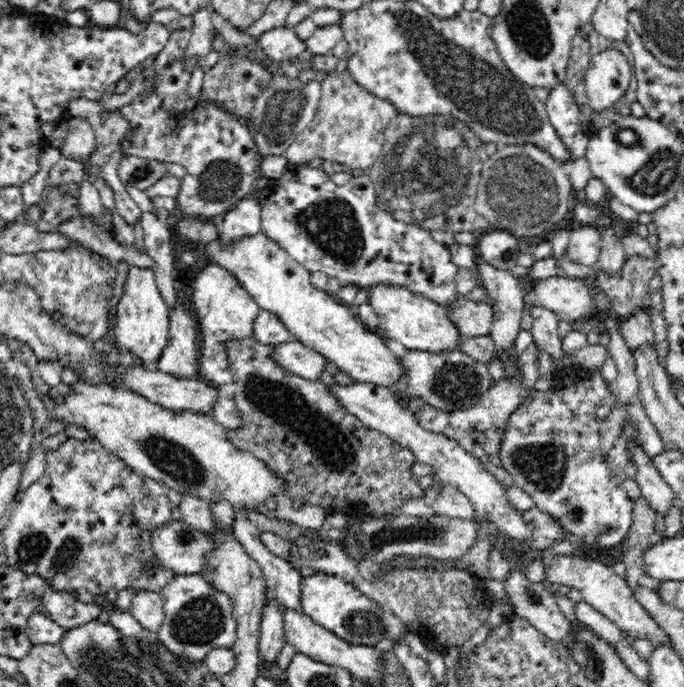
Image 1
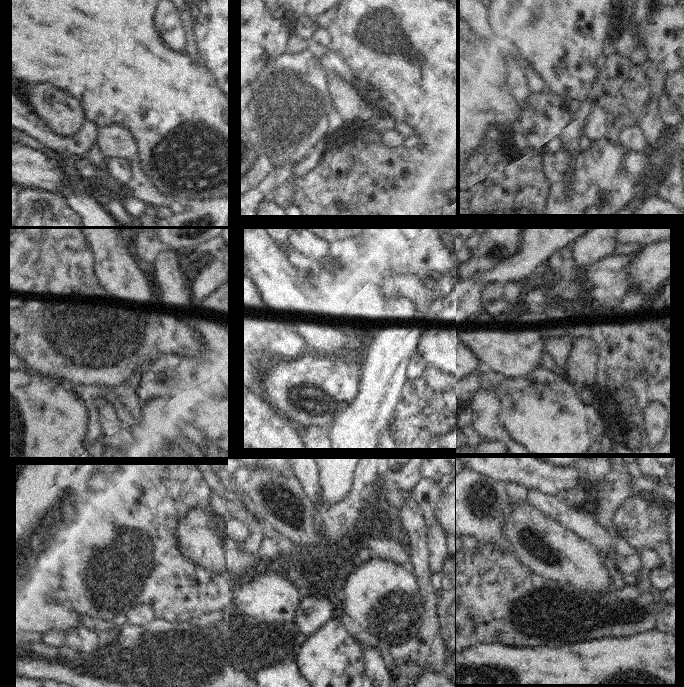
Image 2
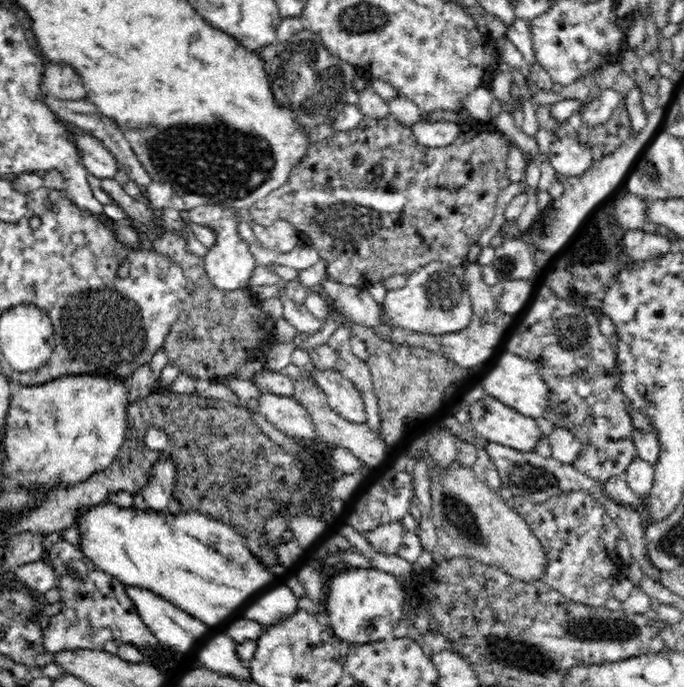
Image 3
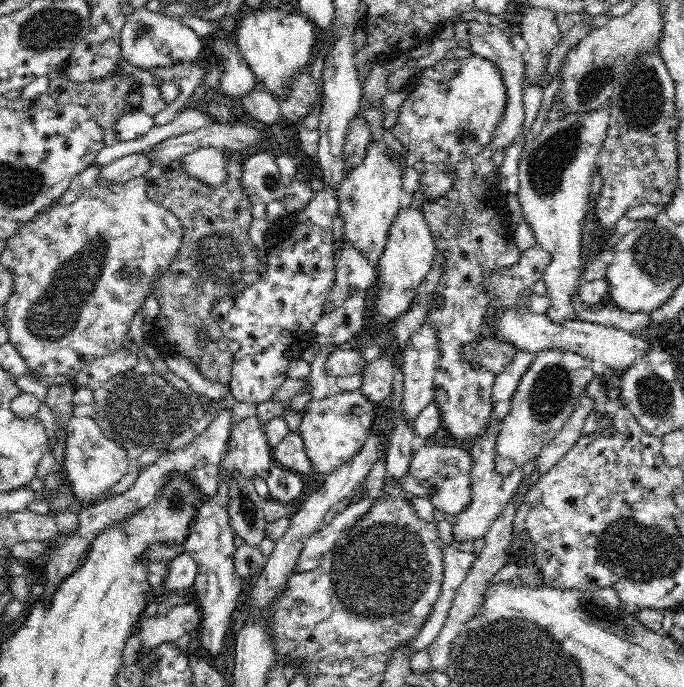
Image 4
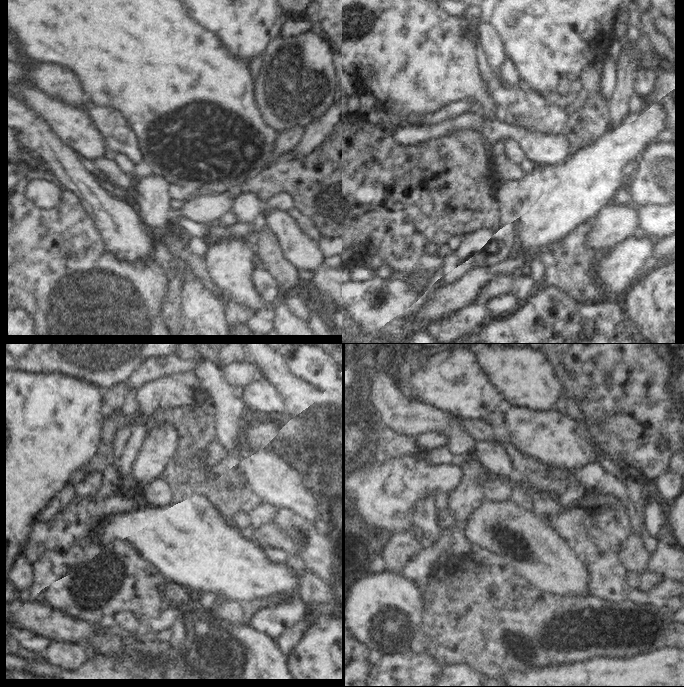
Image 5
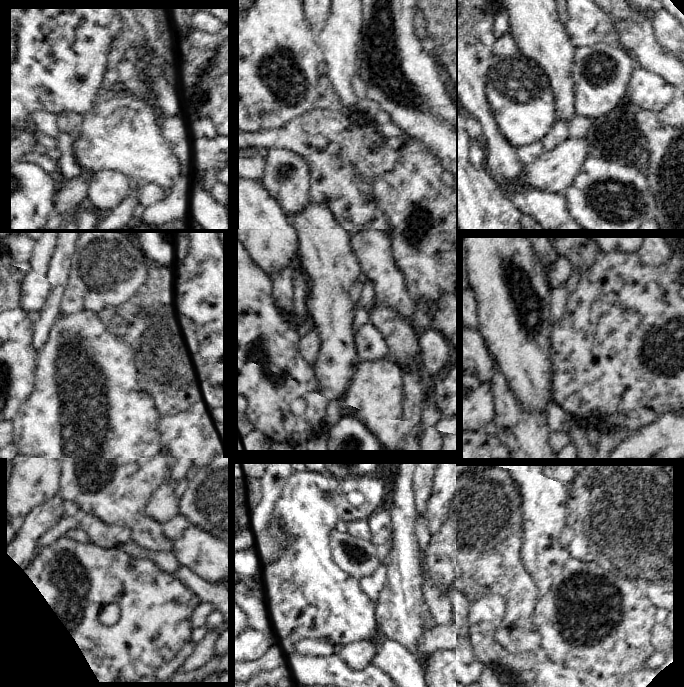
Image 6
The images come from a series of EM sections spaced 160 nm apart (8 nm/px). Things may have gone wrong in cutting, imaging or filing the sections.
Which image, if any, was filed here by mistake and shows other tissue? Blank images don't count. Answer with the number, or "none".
none

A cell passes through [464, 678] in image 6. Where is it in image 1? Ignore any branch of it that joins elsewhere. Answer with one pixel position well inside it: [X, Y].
[7, 202]

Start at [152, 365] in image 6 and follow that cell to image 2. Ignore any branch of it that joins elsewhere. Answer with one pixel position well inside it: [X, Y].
[360, 175]

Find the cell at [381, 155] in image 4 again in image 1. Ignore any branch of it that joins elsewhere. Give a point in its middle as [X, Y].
[416, 323]

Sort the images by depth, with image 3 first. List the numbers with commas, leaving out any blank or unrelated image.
3, 5, 2, 4, 6, 1

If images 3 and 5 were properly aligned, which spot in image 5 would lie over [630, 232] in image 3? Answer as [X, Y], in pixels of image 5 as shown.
[641, 234]

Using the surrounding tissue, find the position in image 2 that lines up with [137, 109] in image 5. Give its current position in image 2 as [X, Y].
[133, 135]

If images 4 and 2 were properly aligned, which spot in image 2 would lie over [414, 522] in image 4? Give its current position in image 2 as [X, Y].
[139, 352]

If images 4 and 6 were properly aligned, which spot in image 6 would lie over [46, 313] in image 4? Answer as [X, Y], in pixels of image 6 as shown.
[91, 476]

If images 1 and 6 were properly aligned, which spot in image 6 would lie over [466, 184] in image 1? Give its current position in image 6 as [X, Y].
[138, 311]

